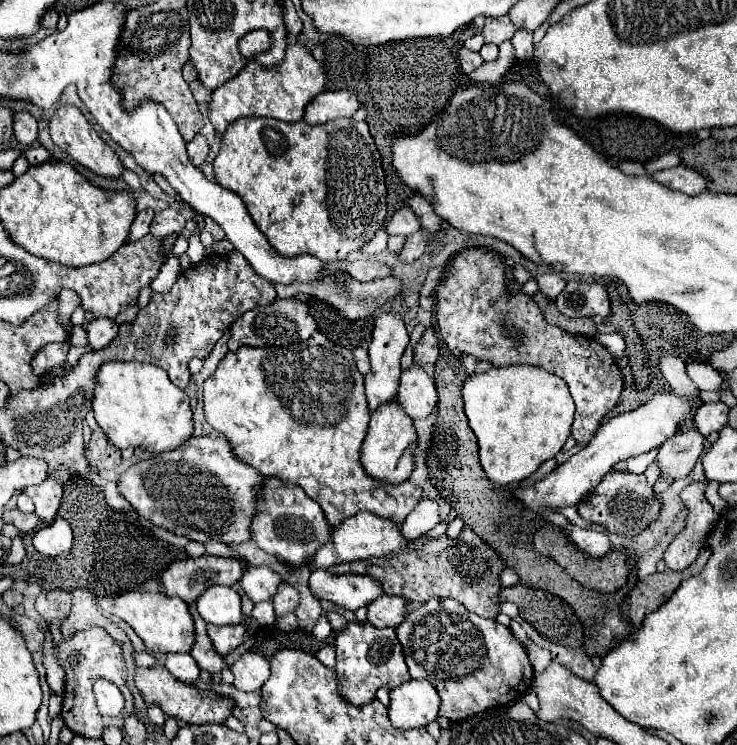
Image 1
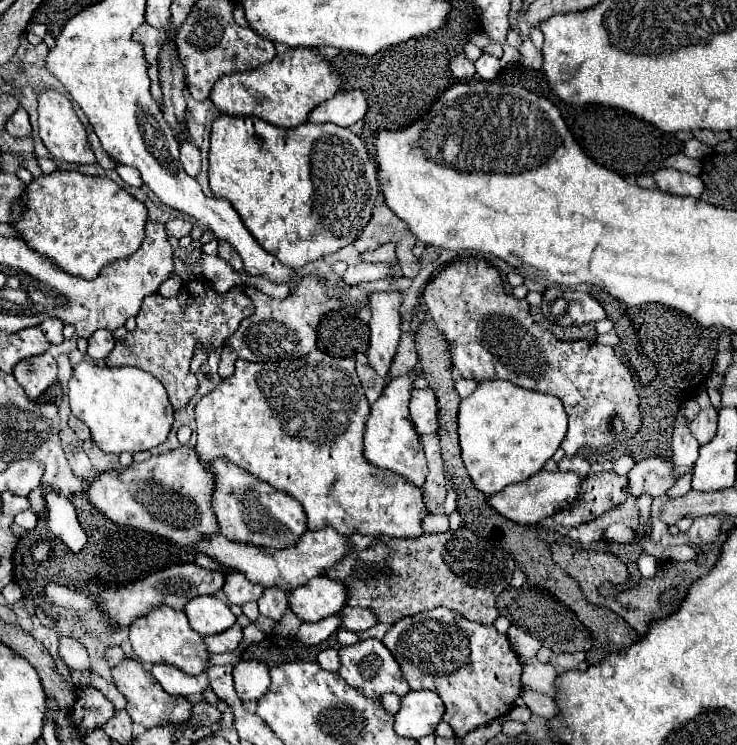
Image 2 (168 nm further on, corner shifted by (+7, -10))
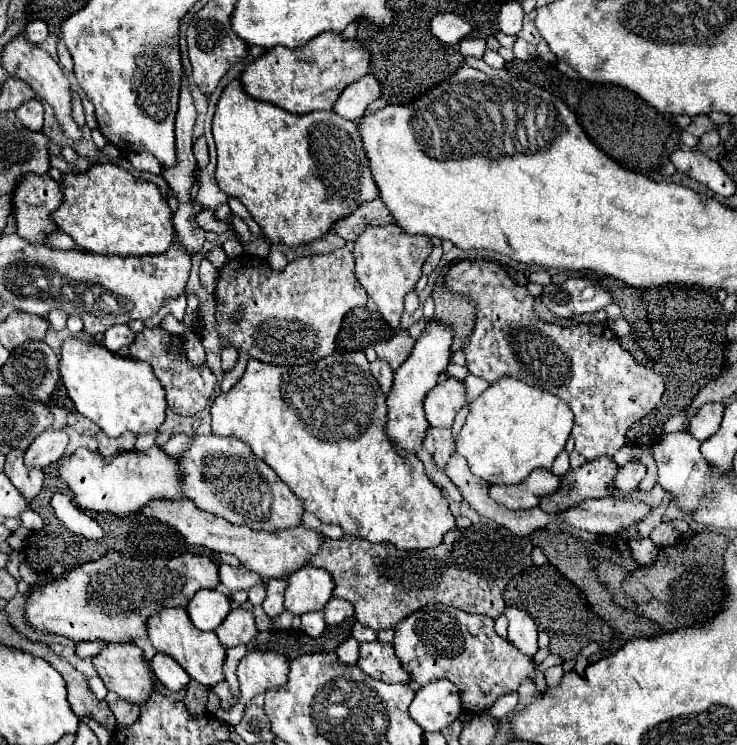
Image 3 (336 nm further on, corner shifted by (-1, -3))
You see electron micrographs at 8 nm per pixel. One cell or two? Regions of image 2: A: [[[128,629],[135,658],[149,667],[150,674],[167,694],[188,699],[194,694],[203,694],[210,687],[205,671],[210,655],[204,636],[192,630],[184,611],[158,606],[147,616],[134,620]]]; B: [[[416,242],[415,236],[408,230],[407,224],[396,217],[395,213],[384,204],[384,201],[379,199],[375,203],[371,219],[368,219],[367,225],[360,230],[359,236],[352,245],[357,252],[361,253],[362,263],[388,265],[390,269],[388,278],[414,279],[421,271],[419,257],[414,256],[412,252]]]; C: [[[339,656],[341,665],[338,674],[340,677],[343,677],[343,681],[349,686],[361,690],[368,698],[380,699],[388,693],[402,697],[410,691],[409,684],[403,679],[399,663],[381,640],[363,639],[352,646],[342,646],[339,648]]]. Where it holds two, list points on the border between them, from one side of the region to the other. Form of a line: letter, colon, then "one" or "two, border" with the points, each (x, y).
A: two, border (148, 666), (164, 662), (178, 667), (190, 675), (198, 675), (204, 671)
B: two, border (361, 253), (391, 242), (395, 246), (395, 255), (403, 276)
C: one

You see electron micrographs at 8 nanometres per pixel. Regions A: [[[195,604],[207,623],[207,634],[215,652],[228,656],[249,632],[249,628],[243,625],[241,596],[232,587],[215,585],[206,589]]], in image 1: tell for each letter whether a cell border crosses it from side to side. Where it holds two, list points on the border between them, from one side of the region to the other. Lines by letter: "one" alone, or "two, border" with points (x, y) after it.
A: two, border (207, 623), (218, 625), (242, 624)

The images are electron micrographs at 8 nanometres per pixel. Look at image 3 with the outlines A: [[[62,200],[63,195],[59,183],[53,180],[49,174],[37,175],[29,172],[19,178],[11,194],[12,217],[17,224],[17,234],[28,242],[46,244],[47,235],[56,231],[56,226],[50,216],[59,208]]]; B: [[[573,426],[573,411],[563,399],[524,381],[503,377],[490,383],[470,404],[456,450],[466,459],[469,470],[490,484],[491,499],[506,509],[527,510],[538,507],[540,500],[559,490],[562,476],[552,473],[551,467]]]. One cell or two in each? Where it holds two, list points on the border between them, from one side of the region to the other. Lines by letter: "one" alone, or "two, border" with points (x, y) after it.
A: one
B: two, border (550, 470), (537, 467), (518, 483), (493, 484), (490, 486)

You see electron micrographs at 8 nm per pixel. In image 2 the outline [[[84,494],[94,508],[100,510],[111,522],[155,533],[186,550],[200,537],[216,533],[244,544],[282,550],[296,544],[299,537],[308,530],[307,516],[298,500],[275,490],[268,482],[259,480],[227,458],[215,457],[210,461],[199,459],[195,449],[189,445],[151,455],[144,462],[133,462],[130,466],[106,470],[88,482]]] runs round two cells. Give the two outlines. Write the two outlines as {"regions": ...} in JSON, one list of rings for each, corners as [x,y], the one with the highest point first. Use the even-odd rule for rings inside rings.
{"regions":[[[[183,445],[151,455],[144,462],[106,470],[88,482],[84,494],[111,522],[155,533],[189,550],[200,537],[220,533],[210,504],[213,483],[214,477],[206,461],[199,459],[193,447]]],[[[215,457],[206,463],[214,477],[210,504],[221,535],[244,544],[282,550],[296,544],[308,530],[305,511],[289,494],[275,490],[227,458]]]]}

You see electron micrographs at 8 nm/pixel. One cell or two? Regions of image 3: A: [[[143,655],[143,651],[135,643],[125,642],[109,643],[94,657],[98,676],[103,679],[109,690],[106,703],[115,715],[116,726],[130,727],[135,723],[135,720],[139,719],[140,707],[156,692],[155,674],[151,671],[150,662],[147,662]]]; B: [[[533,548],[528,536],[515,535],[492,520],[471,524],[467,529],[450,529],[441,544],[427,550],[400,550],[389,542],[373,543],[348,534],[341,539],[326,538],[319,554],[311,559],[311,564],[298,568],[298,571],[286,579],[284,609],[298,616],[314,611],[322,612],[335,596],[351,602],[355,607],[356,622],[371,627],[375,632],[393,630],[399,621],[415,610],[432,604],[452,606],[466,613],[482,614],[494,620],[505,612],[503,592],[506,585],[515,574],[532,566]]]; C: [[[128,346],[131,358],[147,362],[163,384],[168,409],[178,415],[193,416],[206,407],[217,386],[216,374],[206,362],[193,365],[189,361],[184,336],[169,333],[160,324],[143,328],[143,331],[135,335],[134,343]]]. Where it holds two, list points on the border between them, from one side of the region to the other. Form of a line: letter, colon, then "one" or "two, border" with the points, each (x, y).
A: two, border (109, 692), (115, 692), (121, 698), (134, 702), (139, 707)
B: two, border (310, 564), (325, 569), (331, 575), (335, 585), (333, 589), (334, 595)
C: one

